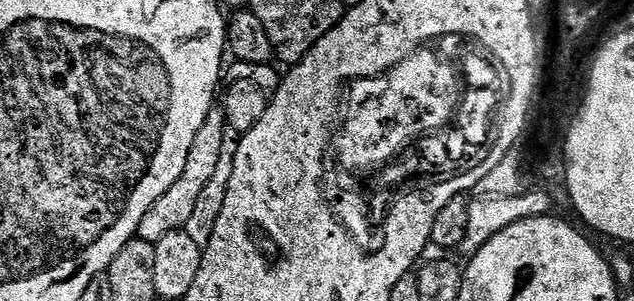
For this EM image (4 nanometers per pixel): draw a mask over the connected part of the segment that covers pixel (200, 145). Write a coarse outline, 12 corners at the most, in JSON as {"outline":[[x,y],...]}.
{"outline":[[215,107],[191,143],[183,175],[143,215],[137,236],[156,245],[184,230],[223,155]]}

